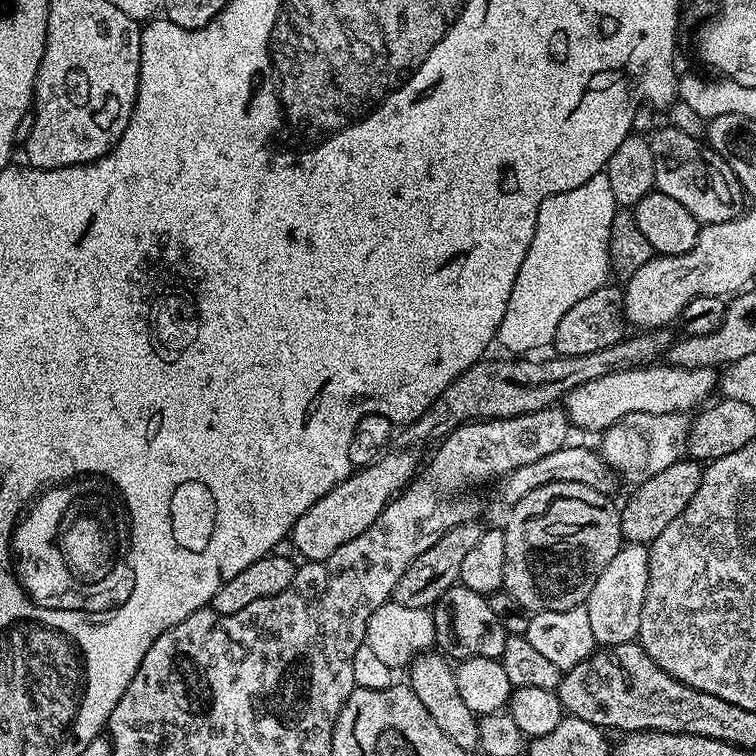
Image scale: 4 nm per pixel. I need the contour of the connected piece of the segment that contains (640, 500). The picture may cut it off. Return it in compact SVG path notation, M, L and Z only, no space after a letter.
M681 458L666 466L666 470L661 470L635 485L628 501L620 508L621 537L629 544L651 545L658 534L662 534L662 530L666 530L666 526L670 526L670 522L674 522L674 518L678 518L678 514L688 505L689 498L700 483L701 471L701 461Z

